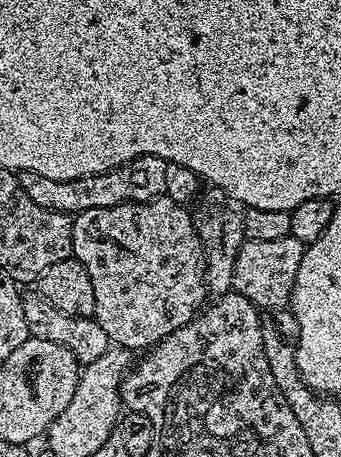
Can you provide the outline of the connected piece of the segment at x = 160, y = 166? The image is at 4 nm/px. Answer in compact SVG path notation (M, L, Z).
M143 155L131 159L131 163L115 167L99 175L87 175L74 181L47 179L47 175L35 175L35 171L20 171L19 183L27 196L39 207L56 213L76 215L83 211L91 211L95 207L119 207L120 205L154 201L156 197L166 196L167 173L169 162L155 155Z

